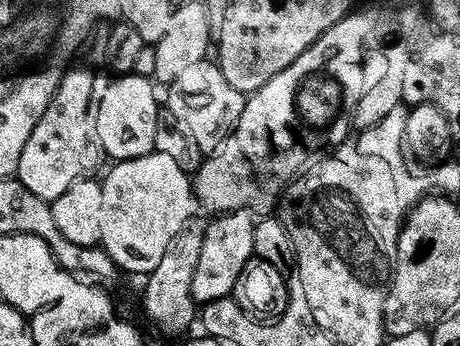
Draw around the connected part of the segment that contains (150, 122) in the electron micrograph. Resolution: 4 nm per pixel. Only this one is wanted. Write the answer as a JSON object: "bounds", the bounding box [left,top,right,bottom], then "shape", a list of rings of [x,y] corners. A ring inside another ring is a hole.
{"bounds":[96,74,160,161],"shape":[[[122,74],[107,83],[104,98],[100,98],[100,110],[96,110],[96,134],[100,134],[100,146],[111,161],[140,158],[155,151],[160,100],[154,97],[153,87],[147,77],[135,74]]]}

